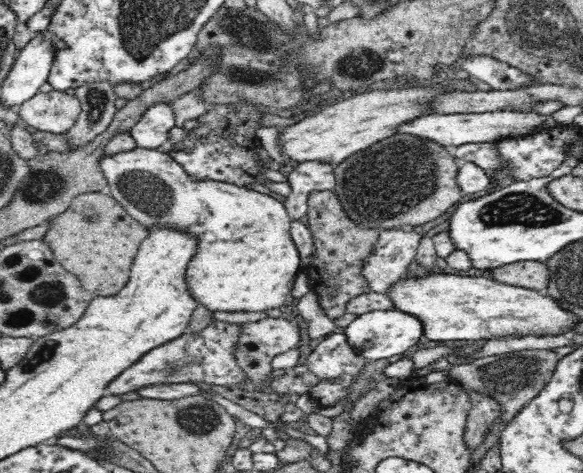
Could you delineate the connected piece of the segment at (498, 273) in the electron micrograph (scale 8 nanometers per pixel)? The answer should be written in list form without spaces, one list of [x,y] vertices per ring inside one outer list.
[[[537,261],[512,262],[485,272],[498,282],[539,292],[543,292],[549,281],[548,267]]]

